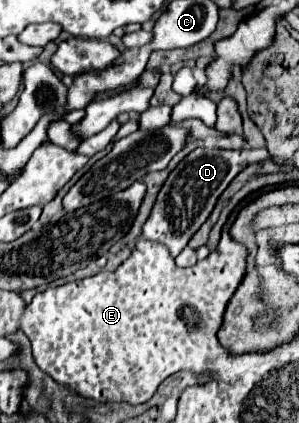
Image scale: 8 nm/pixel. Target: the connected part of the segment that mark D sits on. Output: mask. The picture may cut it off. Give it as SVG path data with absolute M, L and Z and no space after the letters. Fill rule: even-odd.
M195 149L191 151L173 171L171 175L167 177L167 181L163 183L159 195L157 195L157 201L151 209L151 215L149 219L145 221L143 229L141 229L141 235L143 239L149 239L149 241L157 241L157 243L163 243L169 251L171 251L171 257L177 257L185 245L189 243L189 239L197 233L197 229L207 221L207 217L211 215L219 195L227 189L227 185L235 179L237 173L241 173L247 165L253 165L253 163L265 163L269 161L271 155L267 153L267 149L237 149L237 151L223 151L223 149Z

